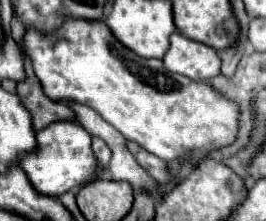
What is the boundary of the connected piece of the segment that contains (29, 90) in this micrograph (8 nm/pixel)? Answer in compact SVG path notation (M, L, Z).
M34 69L26 71L26 81L18 83L18 97L22 105L30 109L36 131L48 127L52 121L62 121L62 119L74 121L74 111L66 103L56 103L44 95Z

